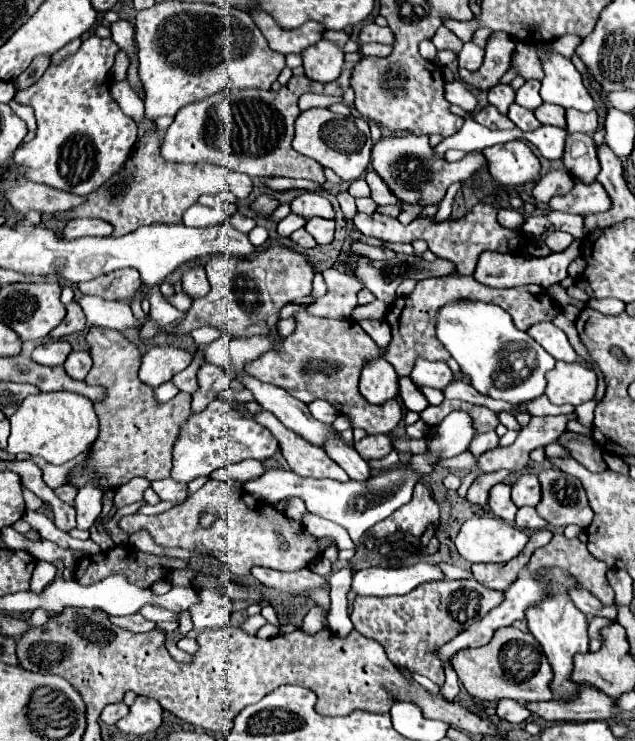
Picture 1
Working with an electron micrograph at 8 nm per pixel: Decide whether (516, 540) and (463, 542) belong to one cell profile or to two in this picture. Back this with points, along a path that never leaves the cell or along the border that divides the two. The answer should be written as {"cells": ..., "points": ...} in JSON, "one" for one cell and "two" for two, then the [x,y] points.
{"cells":"one","points":[[490,541]]}

